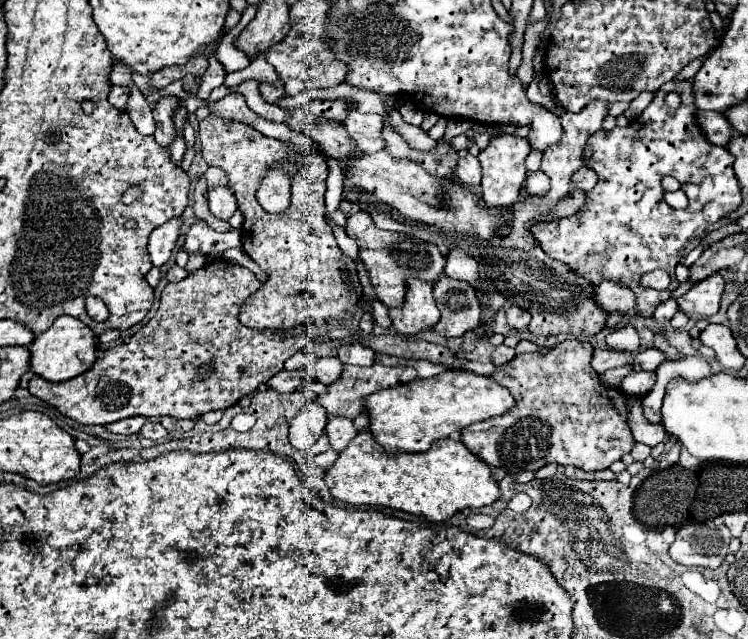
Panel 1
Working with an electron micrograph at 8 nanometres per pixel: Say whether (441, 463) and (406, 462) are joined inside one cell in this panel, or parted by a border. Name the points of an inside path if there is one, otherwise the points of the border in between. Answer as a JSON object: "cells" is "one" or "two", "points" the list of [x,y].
{"cells":"one","points":[[431,474]]}

